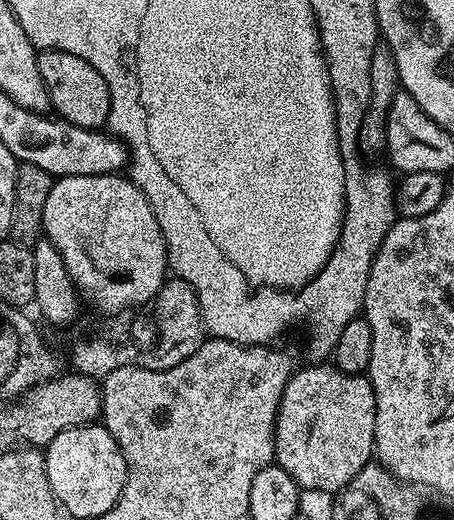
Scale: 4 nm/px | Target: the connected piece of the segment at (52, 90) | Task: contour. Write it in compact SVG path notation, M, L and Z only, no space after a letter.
M61 49L40 50L37 54L37 73L41 73L41 81L45 81L51 111L58 118L90 131L106 128L109 85L105 77L101 77L101 73L89 65L89 61L81 61L81 57L73 57L73 53L61 53Z

